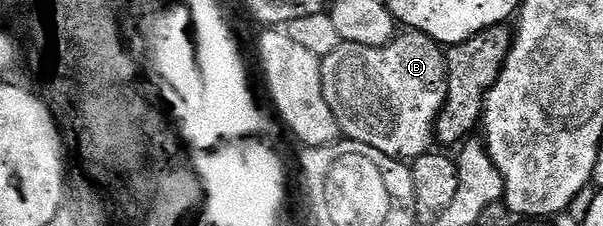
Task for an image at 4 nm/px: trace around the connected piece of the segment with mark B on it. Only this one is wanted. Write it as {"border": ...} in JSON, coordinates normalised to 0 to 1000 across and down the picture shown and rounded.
{"border":[[[683,133],[667,137],[647,195],[637,195],[632,212],[622,204],[595,204],[594,195],[574,195],[567,186],[546,248],[532,270],[532,358],[536,363],[536,407],[542,434],[542,460],[556,504],[564,580],[580,619],[592,619],[597,637],[607,637],[643,690],[667,717],[683,717],[703,673],[713,668],[721,637],[720,566],[730,496],[736,482],[736,451],[743,416],[743,310],[740,301],[740,235],[733,199],[715,173],[708,150],[687,142]]]}

